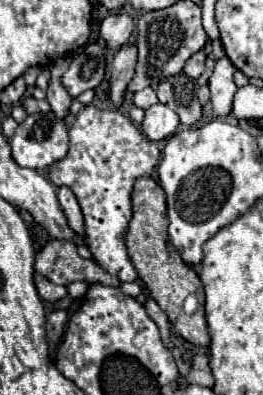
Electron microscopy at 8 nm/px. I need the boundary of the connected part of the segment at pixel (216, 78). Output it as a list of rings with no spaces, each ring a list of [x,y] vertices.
[[[221,58],[215,64],[213,74],[211,74],[211,104],[219,116],[231,114],[231,102],[237,90],[233,82],[233,72],[235,72],[235,66],[231,64],[231,60]]]

